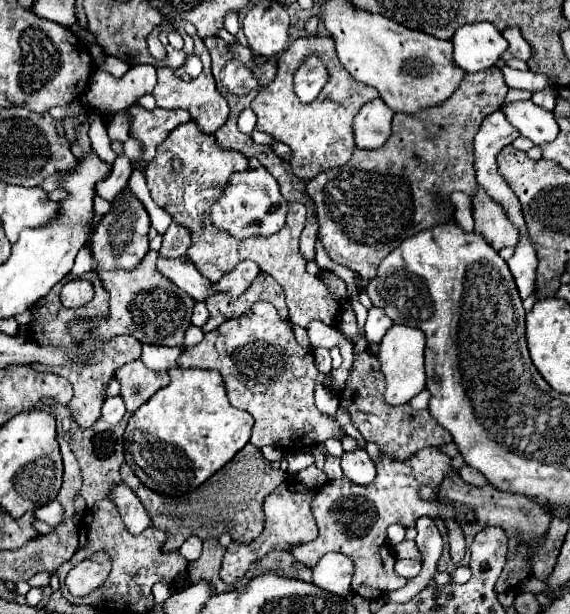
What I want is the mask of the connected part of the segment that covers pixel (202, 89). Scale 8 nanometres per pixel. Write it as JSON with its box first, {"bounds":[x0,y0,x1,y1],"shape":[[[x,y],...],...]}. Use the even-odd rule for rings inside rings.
{"bounds":[153,33,229,133],"shape":[[[195,33],[195,55],[201,59],[203,63],[203,73],[193,79],[193,81],[183,81],[181,77],[175,75],[175,69],[157,69],[157,85],[153,89],[153,97],[157,101],[157,107],[163,107],[163,109],[187,109],[193,117],[193,121],[205,131],[205,133],[215,133],[229,117],[229,107],[227,107],[227,101],[225,97],[217,91],[215,87],[215,79],[211,75],[211,57],[207,53],[207,47],[203,43],[203,39]]]}

